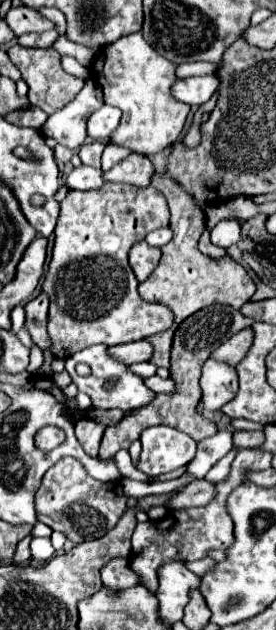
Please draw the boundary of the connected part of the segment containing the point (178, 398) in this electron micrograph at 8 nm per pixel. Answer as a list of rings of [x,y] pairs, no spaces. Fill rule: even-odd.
[[[209,305],[197,313],[193,313],[191,317],[187,317],[175,331],[173,335],[173,345],[171,345],[171,367],[169,367],[169,377],[175,383],[175,391],[171,393],[159,393],[155,395],[155,399],[145,405],[139,407],[135,411],[131,411],[131,415],[125,415],[117,425],[107,427],[101,439],[101,449],[99,455],[103,459],[115,455],[119,449],[129,449],[129,445],[139,439],[141,431],[151,427],[151,425],[167,425],[173,429],[179,429],[187,435],[191,435],[195,441],[207,439],[211,435],[217,433],[217,427],[213,421],[209,421],[207,417],[203,417],[197,411],[197,403],[201,401],[201,389],[199,389],[199,375],[201,375],[201,367],[207,361],[207,357],[211,355],[211,351],[223,343],[223,339],[229,339],[231,335],[251,327],[251,319],[241,315],[237,309],[229,307],[229,305]]]

